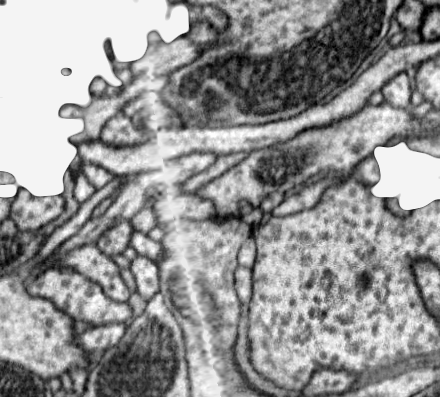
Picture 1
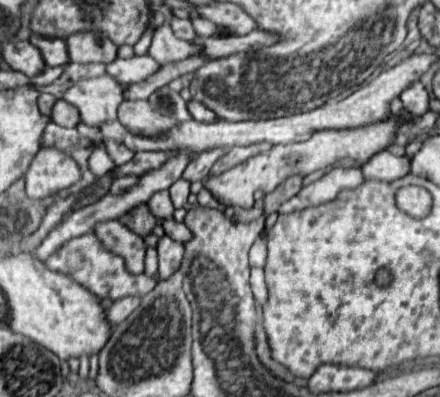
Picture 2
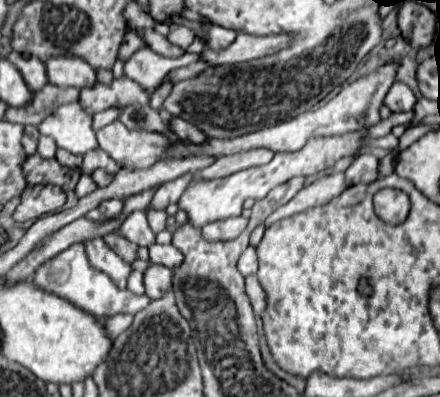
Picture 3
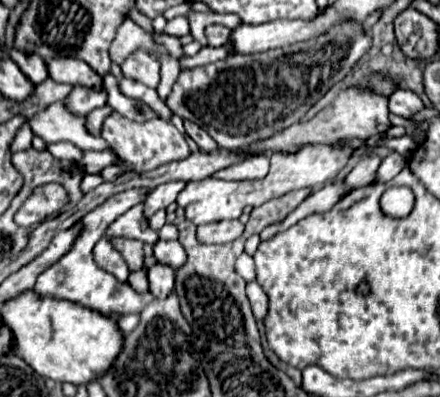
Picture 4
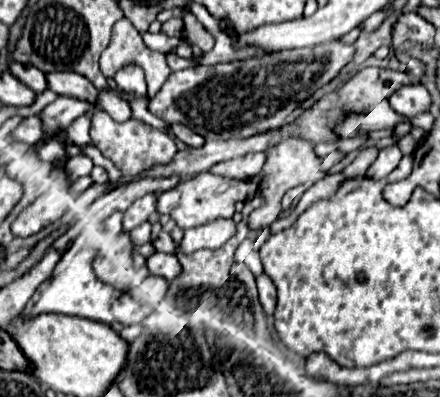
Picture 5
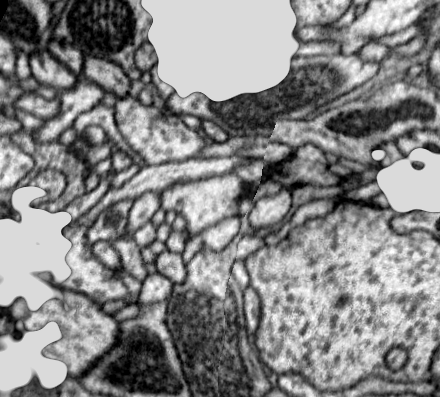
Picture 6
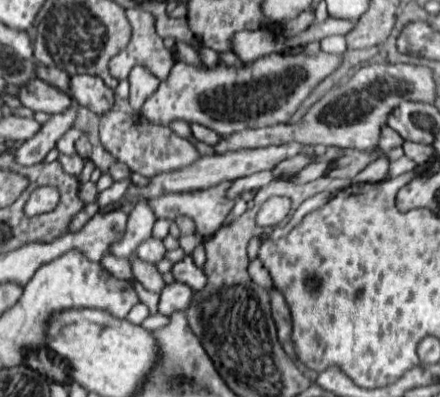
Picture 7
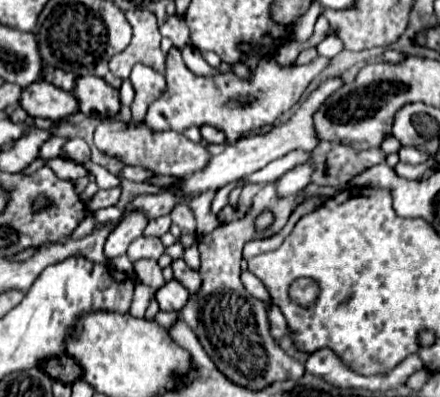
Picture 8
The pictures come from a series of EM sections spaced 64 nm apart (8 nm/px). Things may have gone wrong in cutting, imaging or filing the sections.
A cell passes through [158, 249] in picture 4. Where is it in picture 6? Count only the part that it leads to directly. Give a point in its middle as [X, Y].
[170, 265]

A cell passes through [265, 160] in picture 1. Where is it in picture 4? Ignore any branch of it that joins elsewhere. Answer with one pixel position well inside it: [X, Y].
[212, 200]

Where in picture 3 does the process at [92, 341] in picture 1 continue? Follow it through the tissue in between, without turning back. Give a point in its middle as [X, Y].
[116, 324]

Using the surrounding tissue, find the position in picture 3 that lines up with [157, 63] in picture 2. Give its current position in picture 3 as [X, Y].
[133, 81]

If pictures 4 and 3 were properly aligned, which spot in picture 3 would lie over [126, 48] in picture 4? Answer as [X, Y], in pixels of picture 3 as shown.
[129, 55]

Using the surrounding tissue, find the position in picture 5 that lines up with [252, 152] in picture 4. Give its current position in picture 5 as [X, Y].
[241, 145]

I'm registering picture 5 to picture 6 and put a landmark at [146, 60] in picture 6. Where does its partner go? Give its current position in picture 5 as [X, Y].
[111, 69]

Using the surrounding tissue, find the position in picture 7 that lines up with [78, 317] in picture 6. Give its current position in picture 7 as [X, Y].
[101, 334]

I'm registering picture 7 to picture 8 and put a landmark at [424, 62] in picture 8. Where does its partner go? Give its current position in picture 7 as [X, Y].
[417, 64]

